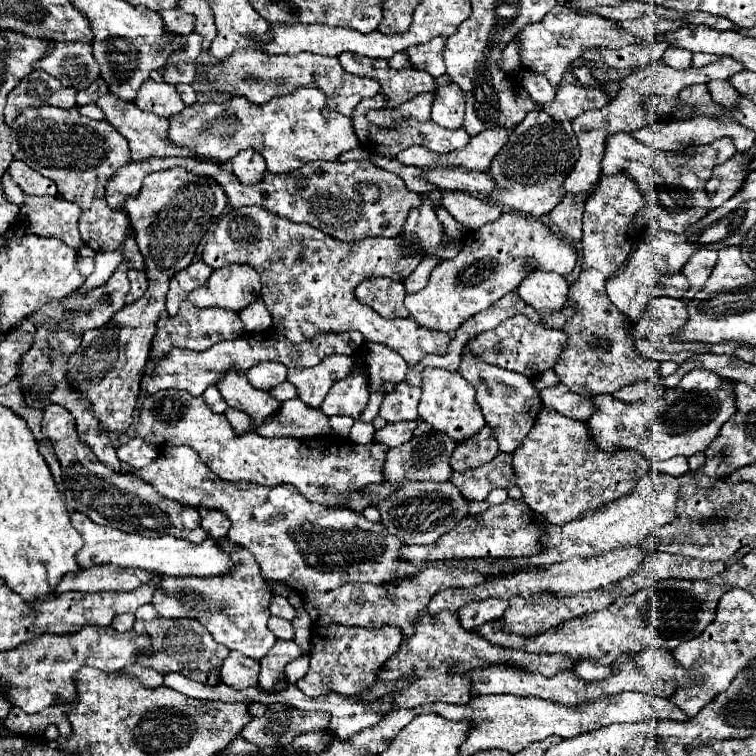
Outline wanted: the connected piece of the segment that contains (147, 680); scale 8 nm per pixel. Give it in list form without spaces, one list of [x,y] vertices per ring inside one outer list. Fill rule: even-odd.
[[[144,667],[144,670],[151,671],[150,673],[140,672],[141,674],[143,674],[143,678],[140,678],[140,680],[144,681],[142,683],[144,683],[145,686],[155,688],[163,683],[163,676],[160,675],[160,673],[158,673],[156,670],[152,669],[151,667]]]

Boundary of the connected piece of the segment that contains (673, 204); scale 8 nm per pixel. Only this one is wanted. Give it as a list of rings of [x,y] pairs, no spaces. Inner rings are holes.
[[[612,133],[606,137],[606,153],[602,159],[602,173],[614,175],[616,171],[628,171],[636,179],[640,191],[648,199],[646,209],[636,217],[636,225],[648,231],[672,231],[680,233],[704,217],[708,199],[704,195],[704,183],[710,179],[712,169],[728,161],[736,153],[734,141],[730,137],[716,139],[708,145],[696,145],[682,151],[660,151],[646,143],[636,141],[630,133]]]

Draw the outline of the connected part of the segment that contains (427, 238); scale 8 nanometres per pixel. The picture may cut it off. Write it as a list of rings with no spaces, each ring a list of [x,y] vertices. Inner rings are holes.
[[[424,197],[424,203],[420,205],[420,209],[410,211],[404,223],[402,235],[416,235],[416,239],[424,243],[424,253],[434,253],[440,259],[448,259],[448,257],[452,259],[462,249],[462,243],[444,245],[442,223],[436,219],[434,205],[428,197]]]

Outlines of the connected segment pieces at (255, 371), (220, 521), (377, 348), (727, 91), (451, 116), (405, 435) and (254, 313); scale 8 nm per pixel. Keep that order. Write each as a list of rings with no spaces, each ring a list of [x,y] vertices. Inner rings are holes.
[[[264,361],[264,363],[256,363],[246,371],[248,381],[252,383],[252,387],[268,391],[274,385],[280,385],[282,381],[286,381],[286,369],[282,363],[276,361]]]
[[[200,509],[200,527],[212,537],[212,539],[224,539],[224,535],[230,529],[228,519],[224,519],[224,515],[220,515],[218,511],[204,511]]]
[[[366,343],[366,367],[370,373],[370,398],[366,409],[363,411],[360,420],[371,422],[378,414],[384,387],[388,383],[400,383],[404,381],[408,363],[396,355],[390,347],[382,343]]]
[[[712,81],[708,83],[708,91],[716,103],[736,103],[736,99],[740,97],[728,81]]]
[[[456,83],[442,85],[436,89],[436,99],[432,105],[432,121],[444,129],[462,127],[464,119],[464,93]]]
[[[398,421],[398,423],[388,423],[386,427],[382,427],[380,431],[376,431],[376,441],[384,443],[388,447],[400,447],[402,443],[406,443],[414,429],[416,429],[418,421]]]
[[[256,299],[256,303],[250,303],[250,307],[244,309],[244,313],[240,313],[240,321],[244,323],[246,331],[262,333],[272,325],[272,315],[264,307],[264,303]]]

